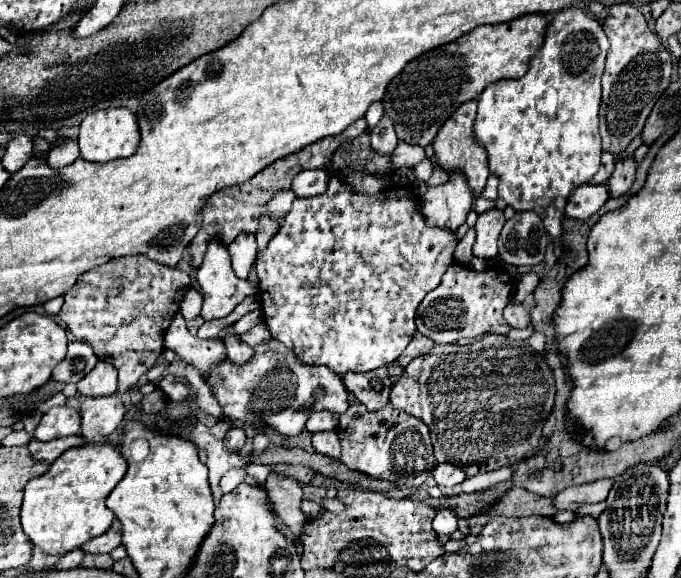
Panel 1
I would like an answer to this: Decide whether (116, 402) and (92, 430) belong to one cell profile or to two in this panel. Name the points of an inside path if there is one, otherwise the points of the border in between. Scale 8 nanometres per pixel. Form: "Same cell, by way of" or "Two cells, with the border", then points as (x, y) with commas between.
Same cell, by way of (109, 406)

